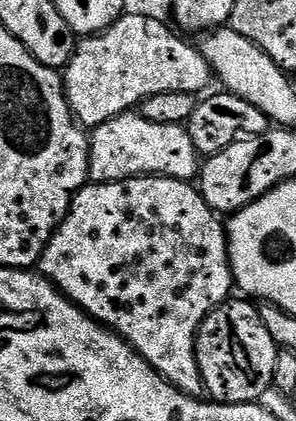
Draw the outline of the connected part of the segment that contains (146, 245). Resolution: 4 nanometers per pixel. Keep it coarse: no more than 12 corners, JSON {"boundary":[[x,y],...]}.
{"boundary":[[86,184],[39,263],[185,394],[235,283],[196,185]]}

